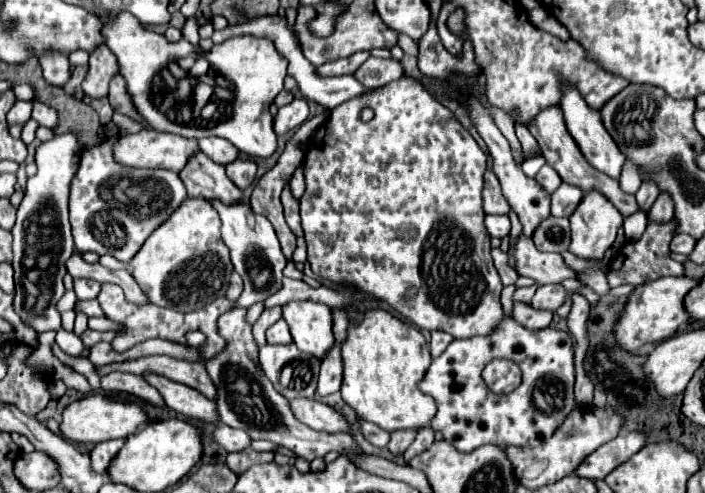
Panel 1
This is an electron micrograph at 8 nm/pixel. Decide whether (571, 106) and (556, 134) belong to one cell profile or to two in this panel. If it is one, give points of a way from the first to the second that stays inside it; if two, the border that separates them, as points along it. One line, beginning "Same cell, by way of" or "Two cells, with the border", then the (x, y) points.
Two cells, with the border (561, 107), (566, 128), (570, 132), (570, 136), (576, 141), (580, 152), (588, 161), (588, 164), (610, 178), (619, 179)

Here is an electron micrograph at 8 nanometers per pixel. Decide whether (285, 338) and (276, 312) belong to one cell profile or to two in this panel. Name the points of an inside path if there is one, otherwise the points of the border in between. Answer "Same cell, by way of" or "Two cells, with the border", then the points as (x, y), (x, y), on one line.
Two cells, with the border (267, 343), (266, 332), (268, 331), (268, 328), (270, 328), (270, 326), (273, 326), (276, 322), (278, 322), (278, 320), (282, 319)

